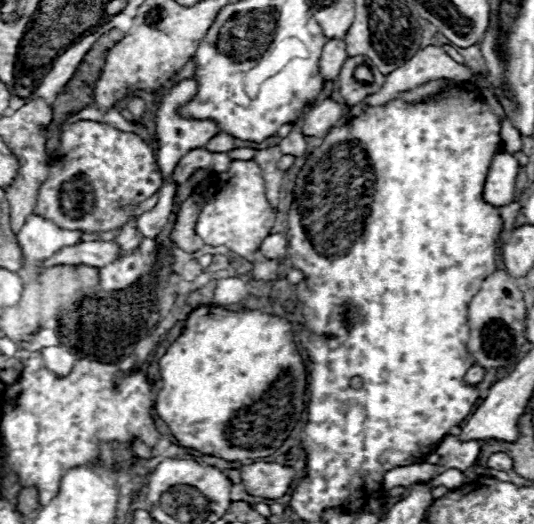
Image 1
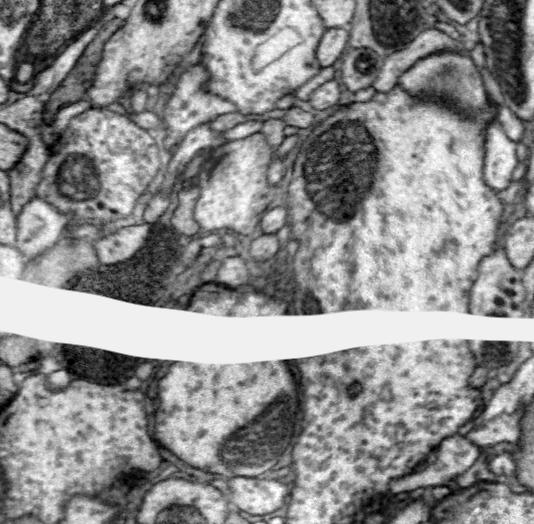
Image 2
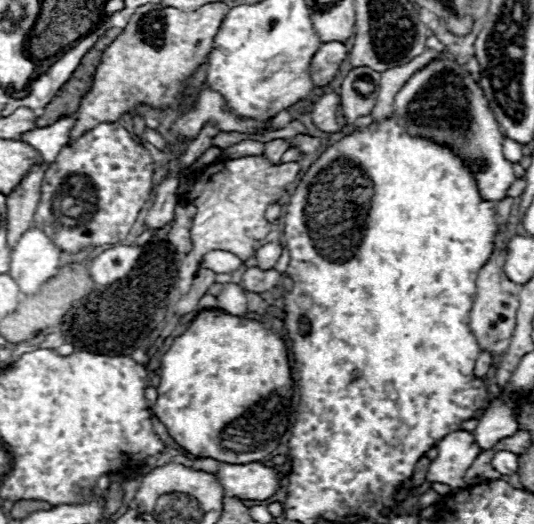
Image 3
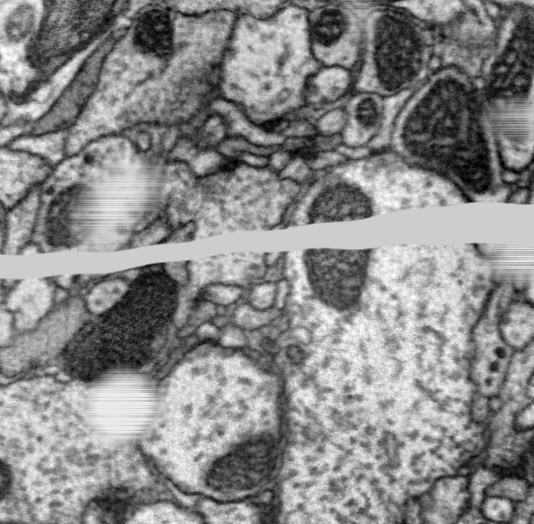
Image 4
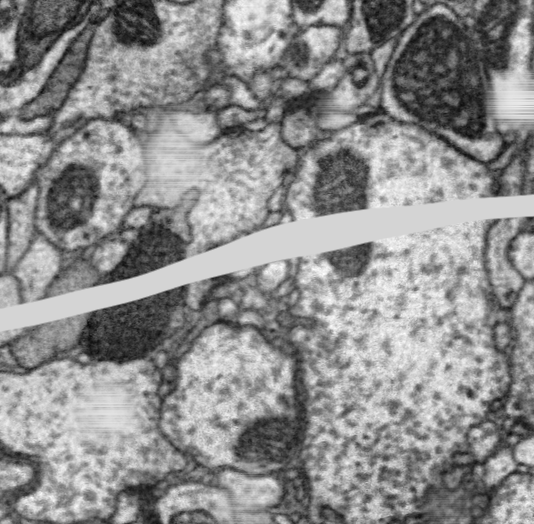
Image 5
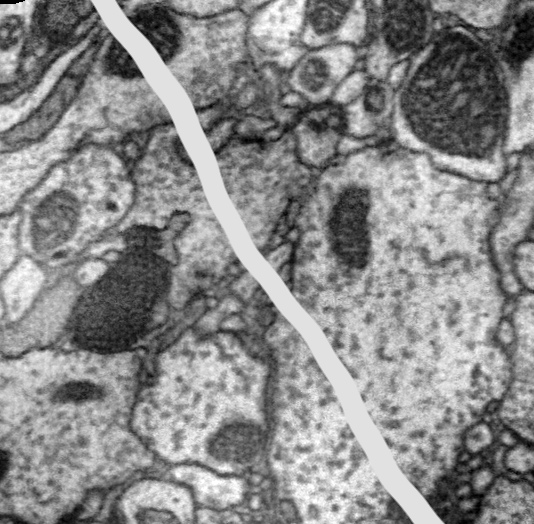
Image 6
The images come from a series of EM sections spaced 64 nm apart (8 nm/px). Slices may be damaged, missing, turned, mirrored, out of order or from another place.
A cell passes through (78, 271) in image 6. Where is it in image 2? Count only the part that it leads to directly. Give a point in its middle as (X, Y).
(121, 246)

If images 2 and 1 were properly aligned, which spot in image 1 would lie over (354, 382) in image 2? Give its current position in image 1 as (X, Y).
(355, 370)

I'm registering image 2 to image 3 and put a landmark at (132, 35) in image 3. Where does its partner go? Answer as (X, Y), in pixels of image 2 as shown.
(133, 23)

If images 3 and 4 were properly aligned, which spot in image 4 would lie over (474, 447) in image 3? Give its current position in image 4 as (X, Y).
(465, 492)

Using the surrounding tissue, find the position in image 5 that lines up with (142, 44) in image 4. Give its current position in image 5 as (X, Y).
(128, 27)

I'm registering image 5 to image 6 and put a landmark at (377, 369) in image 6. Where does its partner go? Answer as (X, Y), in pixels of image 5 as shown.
(383, 375)

